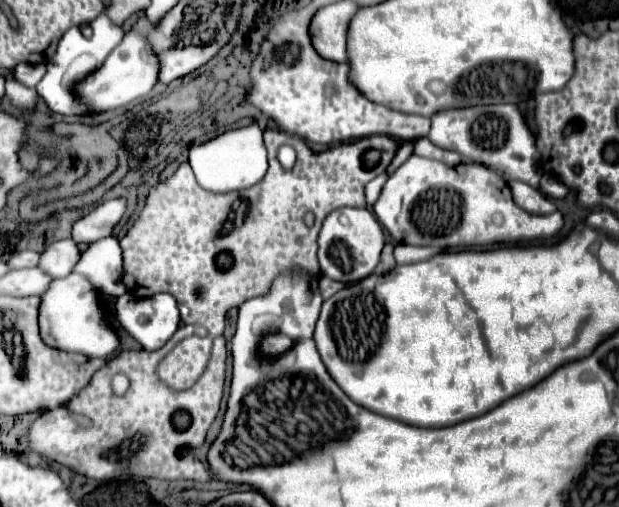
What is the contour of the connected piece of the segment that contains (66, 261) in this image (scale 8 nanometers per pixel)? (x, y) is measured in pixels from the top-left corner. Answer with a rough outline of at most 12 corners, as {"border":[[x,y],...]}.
{"border":[[75,240],[43,250],[39,266],[53,278],[73,272],[81,252]]}

